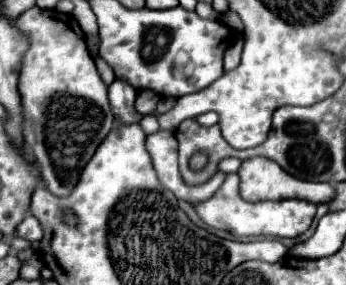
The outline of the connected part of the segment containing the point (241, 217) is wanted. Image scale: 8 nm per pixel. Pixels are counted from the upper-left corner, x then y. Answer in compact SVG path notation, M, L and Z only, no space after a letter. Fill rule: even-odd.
M227 174L221 188L205 202L193 204L199 218L211 228L231 232L235 236L273 236L273 238L297 238L313 222L317 206L307 200L279 200L279 202L245 202L239 196L239 176Z

